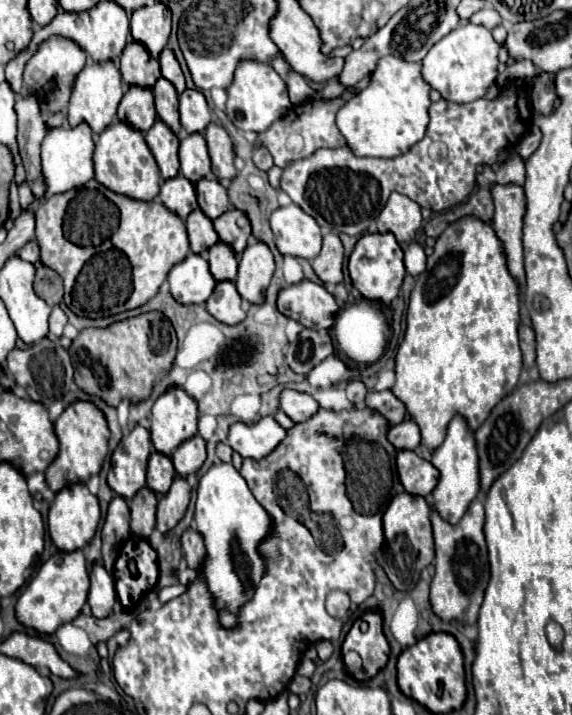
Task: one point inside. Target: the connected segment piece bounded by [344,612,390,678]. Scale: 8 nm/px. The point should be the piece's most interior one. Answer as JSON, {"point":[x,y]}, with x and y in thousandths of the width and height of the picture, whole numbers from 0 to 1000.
{"point":[650,903]}

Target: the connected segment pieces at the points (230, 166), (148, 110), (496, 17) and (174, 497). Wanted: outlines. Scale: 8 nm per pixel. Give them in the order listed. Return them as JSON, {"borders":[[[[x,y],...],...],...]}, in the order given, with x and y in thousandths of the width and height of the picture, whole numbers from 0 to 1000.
{"borders":[[[[367,171],[364,179],[357,182],[357,193],[364,201],[364,213],[371,221],[371,241],[381,252],[392,249],[409,249],[413,246],[413,232],[409,232],[409,207],[399,185],[378,173]]],[[[224,123],[206,148],[206,168],[227,171],[234,179],[255,185],[273,171],[266,126],[262,123]]],[[[846,11],[846,14],[832,17],[832,20],[822,25],[822,31],[825,31],[825,34],[843,34],[843,36],[850,36],[853,42],[864,42],[867,36],[878,34],[878,25],[874,25],[874,20],[871,20],[864,11]]],[[[308,663],[304,666],[304,674],[301,674],[301,683],[287,691],[287,694],[276,694],[276,716],[273,716],[273,738],[290,744],[290,741],[301,741],[308,736],[308,730],[322,722],[325,710],[329,710],[329,702],[332,702],[332,677],[322,666]]]]}

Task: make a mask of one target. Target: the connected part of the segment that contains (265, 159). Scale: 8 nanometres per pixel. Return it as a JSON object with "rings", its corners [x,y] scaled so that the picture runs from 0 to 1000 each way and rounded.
{"rings":[[[455,204],[451,210],[444,210],[444,229],[455,235],[455,238],[472,238],[479,232],[479,224],[476,224],[476,215]]]}

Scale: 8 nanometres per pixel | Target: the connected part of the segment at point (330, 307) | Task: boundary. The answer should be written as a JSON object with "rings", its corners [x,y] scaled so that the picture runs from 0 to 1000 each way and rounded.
{"rings":[[[528,392],[490,406],[486,434],[503,445],[521,448],[535,459],[573,462],[580,459],[594,428],[566,400],[549,397],[542,392]]]}

